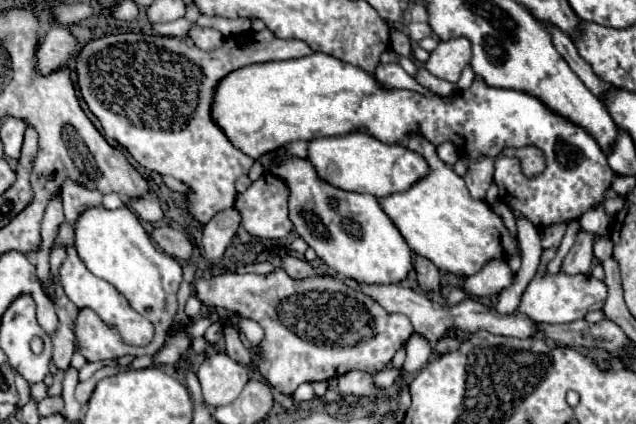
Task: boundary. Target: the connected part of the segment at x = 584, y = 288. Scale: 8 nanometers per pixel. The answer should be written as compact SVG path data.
M555 248L543 251L537 275L527 285L521 305L519 305L519 311L537 323L571 323L571 321L583 319L589 311L601 309L607 299L607 285L591 275L573 275L573 277L565 275L565 273L547 275L545 267L556 256L556 253L557 249Z

